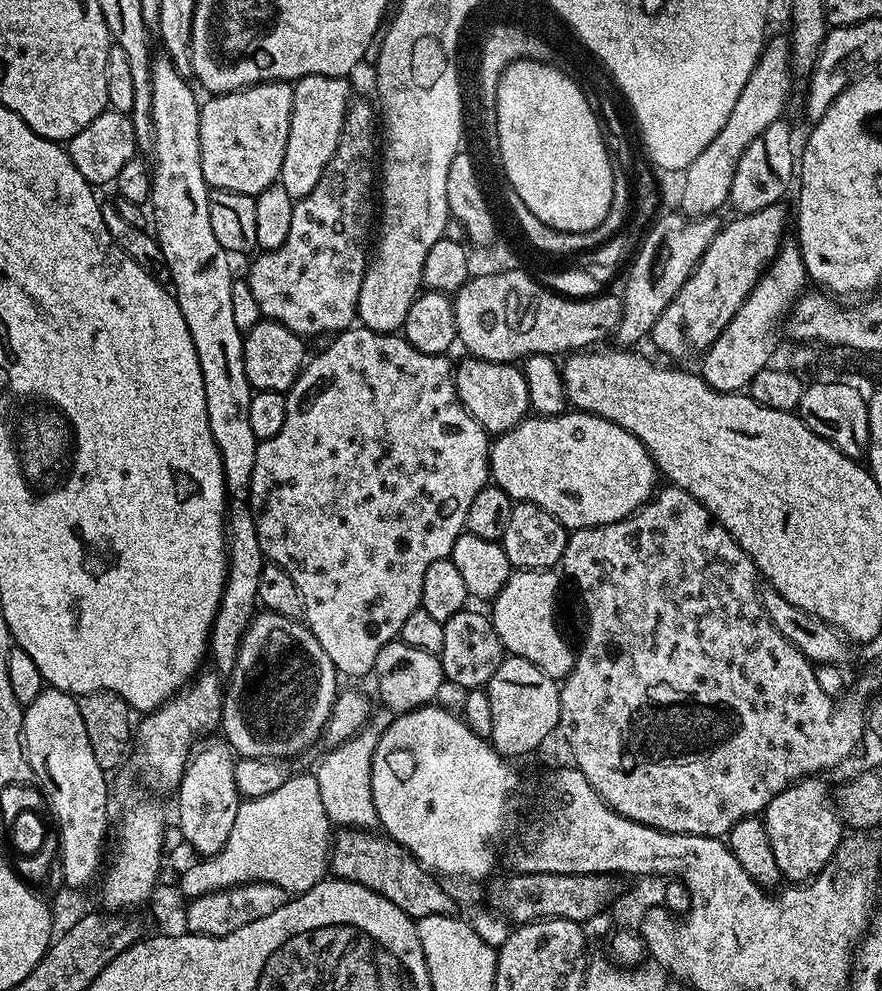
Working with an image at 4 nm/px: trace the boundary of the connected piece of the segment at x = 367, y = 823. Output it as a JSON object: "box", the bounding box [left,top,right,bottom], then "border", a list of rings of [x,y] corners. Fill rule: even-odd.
{"box":[314,710,394,830],"border":[[[380,710],[369,719],[356,736],[352,736],[344,744],[337,744],[327,749],[328,753],[320,760],[320,765],[314,769],[319,793],[326,814],[333,825],[340,828],[363,828],[372,830],[377,827],[376,807],[372,801],[372,759],[383,732],[392,725],[394,716],[391,711]]]}

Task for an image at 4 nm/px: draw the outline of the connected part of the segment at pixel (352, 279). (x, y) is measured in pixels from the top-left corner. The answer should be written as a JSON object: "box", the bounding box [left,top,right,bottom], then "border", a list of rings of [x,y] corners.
{"box":[246,98,378,338],"border":[[[360,98],[353,99],[348,105],[342,138],[334,158],[328,163],[318,186],[293,203],[290,234],[286,234],[286,242],[273,252],[261,251],[246,273],[250,290],[258,301],[261,317],[278,321],[301,338],[320,336],[323,332],[339,334],[345,328],[353,327],[358,320],[358,296],[370,259],[368,223],[372,216],[374,220],[374,185],[378,180],[377,173],[376,176],[372,173],[372,159],[378,156],[378,112],[373,105],[372,108]]]}

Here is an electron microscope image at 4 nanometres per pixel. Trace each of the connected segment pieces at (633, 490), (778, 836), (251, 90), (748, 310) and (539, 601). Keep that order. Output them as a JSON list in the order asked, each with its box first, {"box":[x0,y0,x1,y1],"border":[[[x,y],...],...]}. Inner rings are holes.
[{"box":[488,410,658,530],"border":[[[565,410],[559,416],[537,416],[529,415],[522,421],[517,428],[512,428],[509,432],[499,433],[491,441],[490,451],[488,454],[488,466],[490,469],[490,480],[493,485],[502,490],[506,490],[506,494],[513,502],[523,502],[526,504],[536,504],[542,510],[546,510],[554,518],[558,518],[558,522],[563,524],[569,530],[577,528],[593,528],[594,526],[602,526],[603,524],[613,524],[619,520],[624,520],[633,512],[638,511],[646,501],[652,499],[657,491],[658,469],[652,455],[646,450],[646,446],[634,434],[630,434],[630,430],[626,430],[622,426],[618,426],[614,422],[610,422],[606,418],[594,415],[593,412],[581,412],[579,410]]]},{"box":[762,778,846,882],"border":[[[805,778],[797,784],[790,785],[782,794],[765,806],[762,813],[762,821],[766,834],[769,835],[770,847],[774,852],[774,859],[777,862],[781,877],[788,882],[807,882],[816,876],[825,866],[831,862],[836,854],[836,848],[840,845],[846,828],[840,819],[840,813],[833,797],[830,795],[830,788],[823,784],[820,778]]]},{"box":[200,80,292,196],"border":[[[271,80],[268,84],[255,84],[237,92],[221,92],[203,101],[200,110],[200,157],[202,174],[209,189],[225,188],[255,196],[279,181],[282,158],[286,158],[286,138],[290,134],[292,89],[291,83]]]},{"box":[699,244,809,393],"border":[[[781,244],[778,254],[772,259],[772,265],[764,271],[754,290],[750,290],[746,302],[738,306],[738,314],[730,318],[722,334],[718,334],[718,338],[699,361],[699,375],[704,377],[711,388],[719,392],[743,393],[751,384],[754,374],[773,363],[772,355],[776,352],[776,343],[780,336],[782,340],[782,317],[791,313],[796,301],[805,291],[804,283],[809,283],[809,280],[799,244]]]},{"box":[490,570,576,682],"border":[[[552,570],[513,571],[506,586],[502,586],[495,600],[491,601],[490,619],[498,638],[504,643],[505,653],[526,658],[526,662],[534,662],[542,674],[560,682],[572,672],[576,664],[576,652],[564,641],[556,625],[556,595],[560,592],[561,580],[556,574]]]}]

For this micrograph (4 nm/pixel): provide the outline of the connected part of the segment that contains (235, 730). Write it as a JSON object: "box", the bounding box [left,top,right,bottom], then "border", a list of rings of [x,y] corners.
{"box":[220,611,338,761],"border":[[[261,611],[253,616],[252,624],[242,638],[232,675],[226,680],[224,713],[220,719],[223,739],[237,757],[291,761],[291,756],[302,755],[315,740],[323,737],[338,695],[336,680],[338,673],[334,662],[330,662],[326,650],[318,646],[318,638],[314,638],[307,623],[291,620],[277,612]]]}

